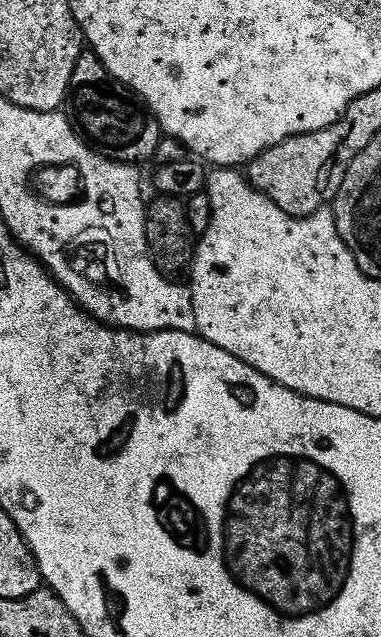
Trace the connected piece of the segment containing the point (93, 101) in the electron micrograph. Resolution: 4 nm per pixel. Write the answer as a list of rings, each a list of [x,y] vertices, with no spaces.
[[[88,48],[82,49],[79,60],[75,60],[75,68],[71,71],[71,84],[69,91],[65,93],[63,106],[81,141],[86,146],[90,146],[95,153],[110,158],[112,162],[142,164],[141,162],[146,161],[148,163],[163,137],[163,131],[161,125],[157,123],[157,117],[149,113],[148,109],[132,93],[126,92],[121,83],[109,75],[107,68],[103,68],[99,56],[95,56]]]

